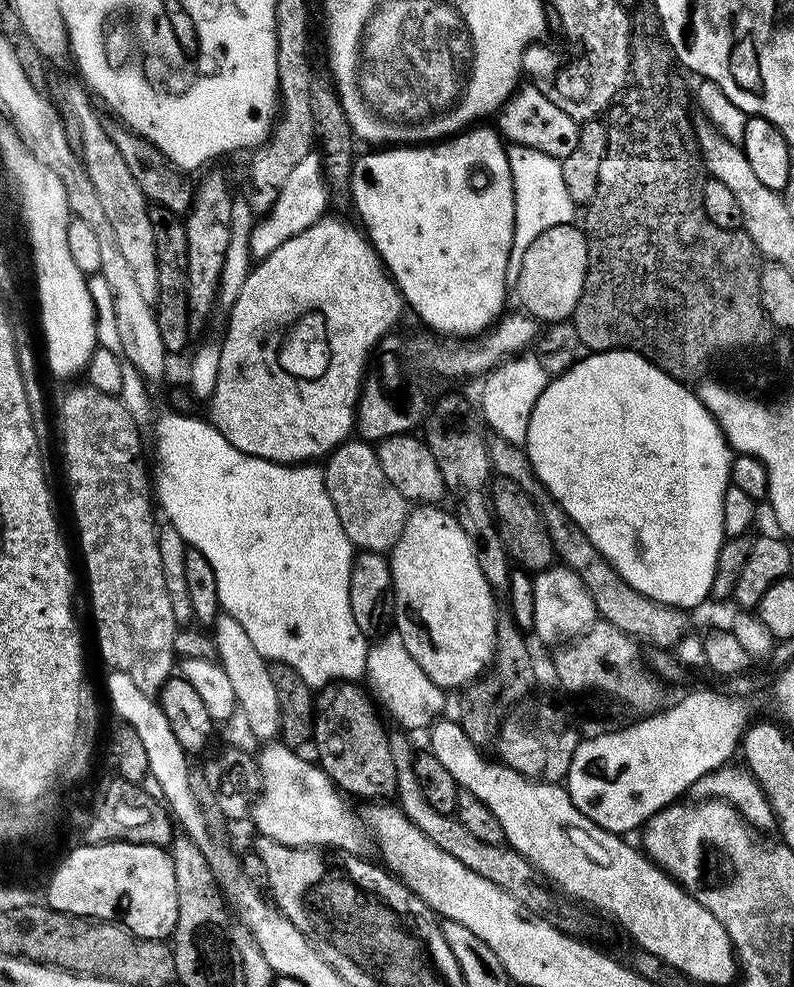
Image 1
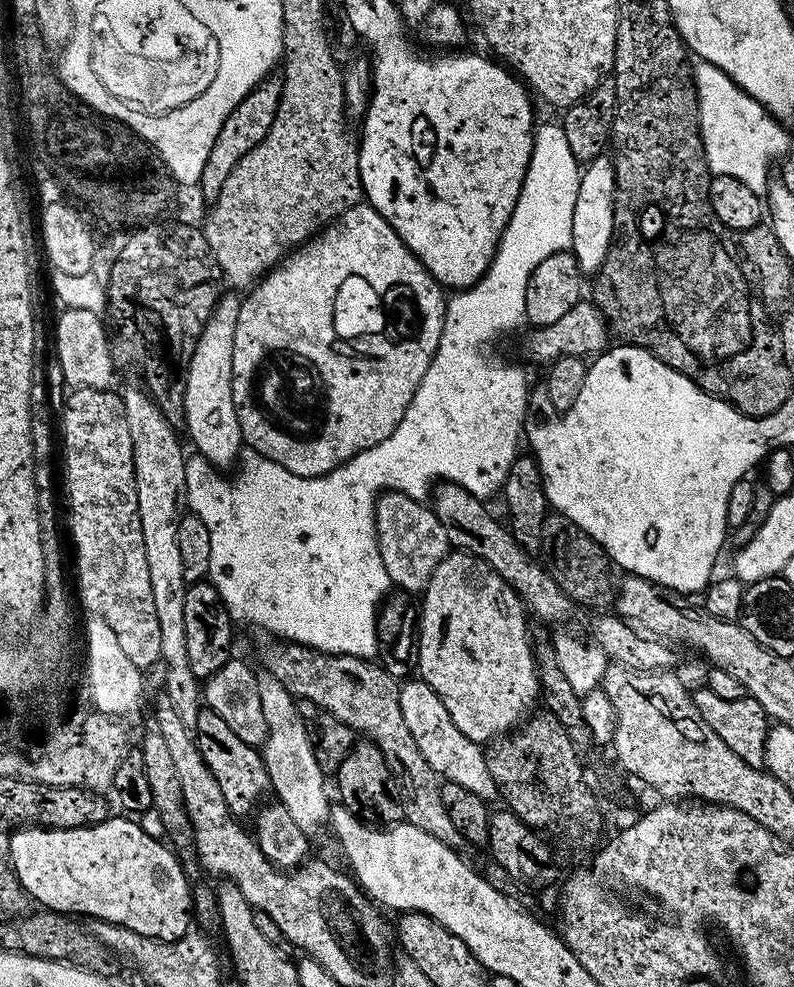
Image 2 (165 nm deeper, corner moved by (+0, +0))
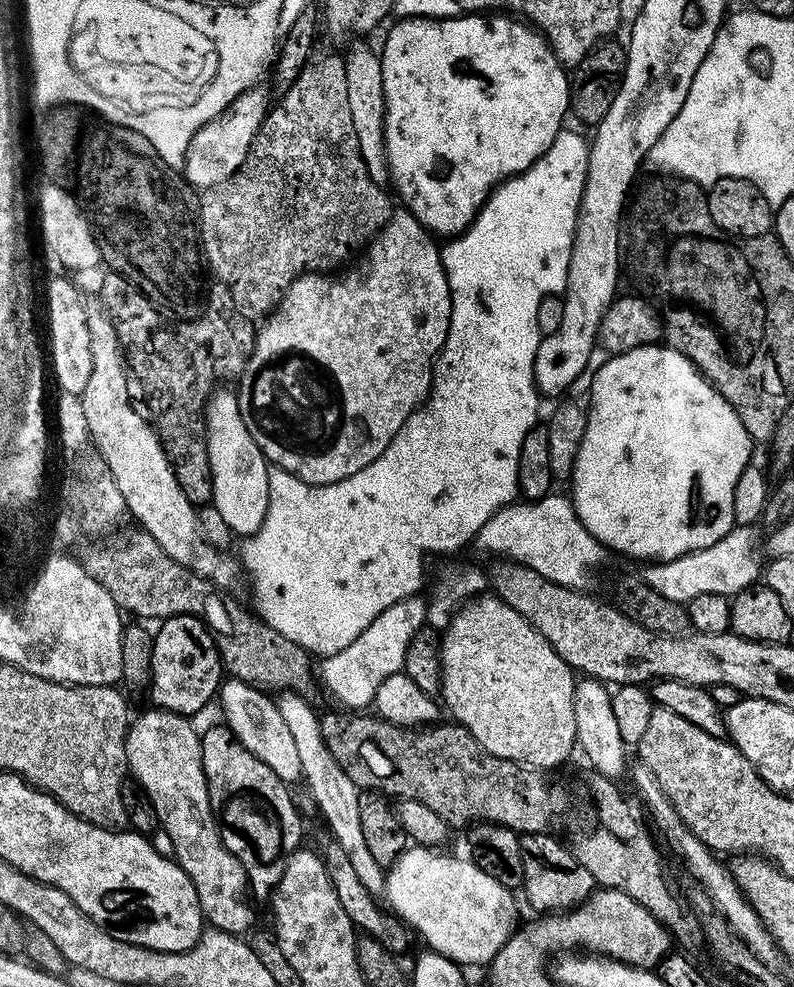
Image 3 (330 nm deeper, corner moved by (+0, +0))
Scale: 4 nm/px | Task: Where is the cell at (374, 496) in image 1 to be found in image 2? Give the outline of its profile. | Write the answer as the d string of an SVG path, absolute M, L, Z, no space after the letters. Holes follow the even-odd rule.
M381 492L376 497L376 541L382 566L386 566L393 585L416 594L423 593L430 574L434 574L438 562L450 551L446 530L431 507L401 492Z

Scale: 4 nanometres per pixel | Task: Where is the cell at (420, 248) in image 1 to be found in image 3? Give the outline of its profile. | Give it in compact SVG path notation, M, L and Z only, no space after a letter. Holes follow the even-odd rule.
M457 14L451 18L400 18L389 30L388 37L384 40L384 49L379 49L378 52L384 91L384 149L388 155L390 184L391 187L396 187L395 195L400 195L408 203L405 204L407 211L411 212L414 218L418 218L423 228L427 228L437 237L455 238L465 232L475 222L476 215L497 186L514 176L521 176L527 168L534 166L534 162L538 162L538 158L546 155L556 140L556 135L565 127L564 115L567 117L570 112L570 76L565 65L552 53L547 40L531 23L523 19L513 18L508 14L492 14L488 18L488 24L480 14Z

